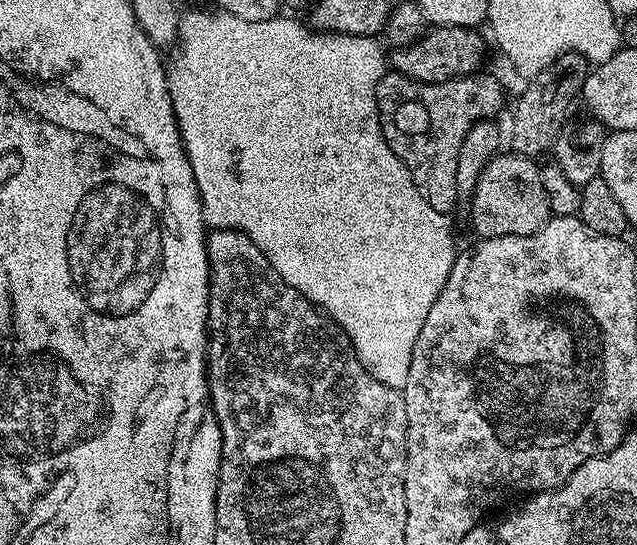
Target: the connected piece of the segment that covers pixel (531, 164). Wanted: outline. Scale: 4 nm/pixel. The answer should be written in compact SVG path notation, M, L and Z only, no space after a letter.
M500 152L493 160L489 160L489 164L481 172L479 183L475 185L475 191L469 199L471 226L479 233L480 239L497 236L529 236L547 223L548 218L552 217L552 212L547 203L545 188L541 184L540 169L540 163L534 157L514 152Z

